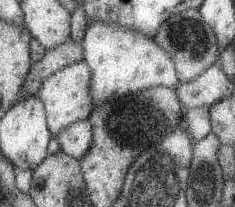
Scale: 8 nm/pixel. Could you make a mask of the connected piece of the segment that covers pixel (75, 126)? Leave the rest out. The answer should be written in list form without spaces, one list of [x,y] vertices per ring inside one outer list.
[[[77,120],[61,130],[56,139],[60,150],[69,157],[80,160],[89,151],[92,142],[92,125],[89,120]]]

